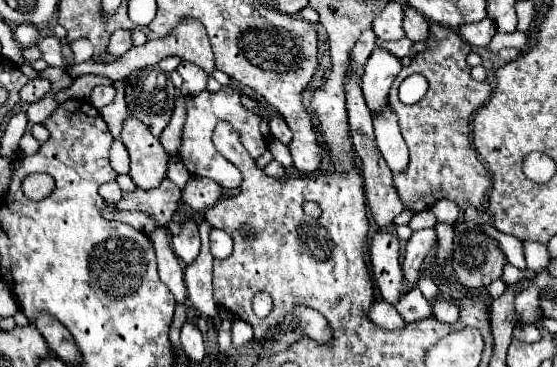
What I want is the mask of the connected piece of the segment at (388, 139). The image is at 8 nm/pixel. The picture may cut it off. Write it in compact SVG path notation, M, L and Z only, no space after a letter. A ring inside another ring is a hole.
M387 107L383 113L373 117L375 123L375 135L377 135L377 145L381 149L381 155L387 163L387 167L393 173L401 173L409 165L409 151L407 145L401 137L399 125L397 125L397 115L393 113L391 107Z

